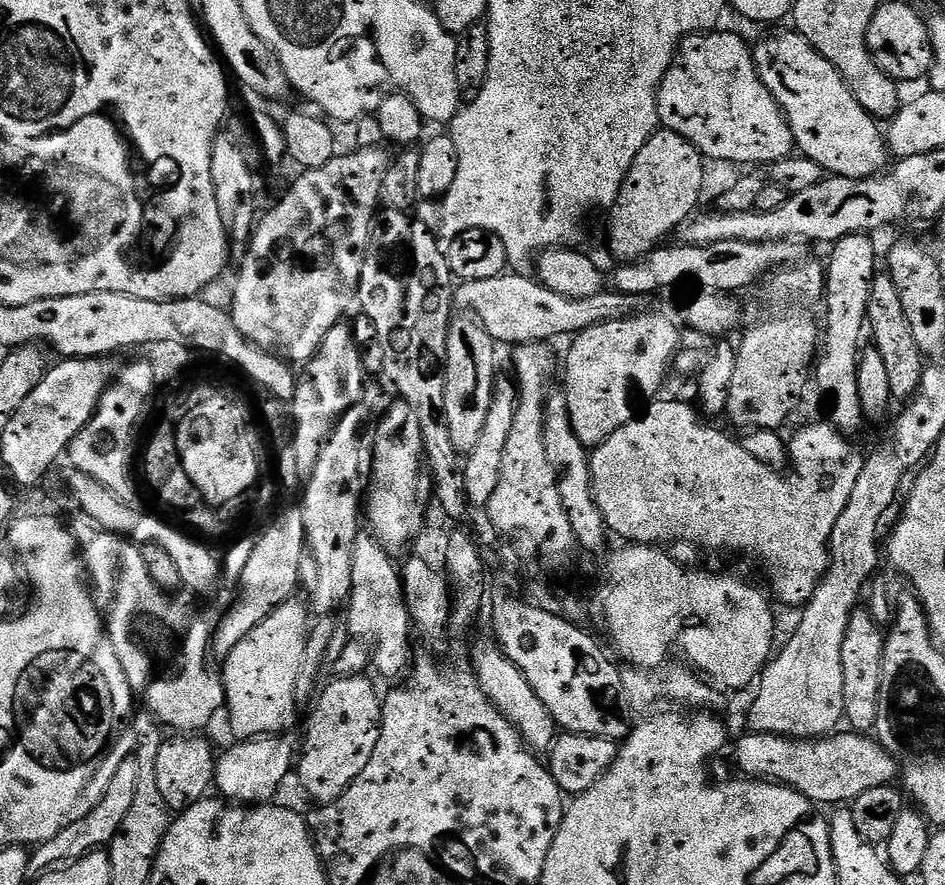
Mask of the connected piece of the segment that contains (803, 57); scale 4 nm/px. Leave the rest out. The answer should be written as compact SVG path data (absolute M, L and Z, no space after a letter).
M795 30L784 32L780 37L772 36L760 45L755 45L754 59L756 72L770 94L780 103L780 108L788 118L792 138L799 155L810 158L824 167L825 173L864 180L867 176L883 173L890 164L890 151L885 133L878 125L877 117L871 116L854 98L846 86L842 74L806 38Z

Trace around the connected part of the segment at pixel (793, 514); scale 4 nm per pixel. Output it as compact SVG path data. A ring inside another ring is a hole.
M657 398L651 403L647 405L637 415L636 419L629 422L626 426L622 426L618 430L614 430L614 434L610 434L610 438L606 438L606 442L602 442L599 446L597 446L594 451L591 453L590 459L592 462L592 483L594 485L594 491L596 494L596 504L602 510L602 518L604 519L605 524L608 526L609 533L621 536L621 541L624 542L635 542L637 544L650 544L653 546L669 546L668 544L689 544L692 548L705 548L708 552L741 552L744 556L757 556L758 559L761 560L762 563L768 567L768 576L772 579L772 588L776 591L775 599L779 601L781 600L784 604L797 604L797 606L803 606L808 603L809 600L812 599L813 594L816 592L816 586L823 580L824 575L829 570L830 567L830 541L832 535L834 534L834 526L838 522L838 518L842 518L842 510L846 510L846 506L850 502L850 496L854 494L854 486L858 486L858 478L862 478L862 470L864 469L864 462L866 459L865 453L860 453L858 449L855 448L853 441L849 439L847 436L843 436L841 432L832 424L827 422L821 422L821 424L808 424L805 426L801 432L796 432L792 436L790 436L790 469L792 468L792 473L789 476L783 476L785 473L783 471L771 468L770 466L766 466L762 462L758 462L758 458L754 458L754 454L750 454L750 450L746 450L743 446L743 443L739 439L731 440L730 437L727 436L724 432L719 432L716 428L711 428L710 425L704 424L708 423L705 420L705 417L701 415L699 411L695 407L691 408L690 405L687 404L684 400L664 400L665 398Z

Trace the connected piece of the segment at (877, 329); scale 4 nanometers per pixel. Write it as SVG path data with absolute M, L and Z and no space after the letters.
M877 275L876 281L872 284L867 327L870 329L870 336L876 339L873 340L874 347L886 361L886 370L890 377L890 390L893 397L914 397L920 389L926 359L922 350L918 348L917 339L914 338L914 333L910 328L910 318L906 314L900 291L891 275Z

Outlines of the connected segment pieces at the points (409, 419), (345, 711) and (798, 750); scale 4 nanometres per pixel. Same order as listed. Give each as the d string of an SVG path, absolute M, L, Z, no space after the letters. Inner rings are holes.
M395 403L385 410L384 417L376 424L376 437L372 440L372 489L366 492L366 520L372 523L371 535L389 550L406 547L423 526L424 496L420 491L424 488L424 472L426 476L422 426L418 426L416 415L408 404Z
M361 674L354 677L342 677L340 679L337 679L337 678L330 679L331 681L329 682L329 684L327 681L327 683L323 685L322 691L319 693L319 695L317 695L316 703L314 707L311 709L311 711L307 713L307 716L309 715L308 716L308 729L306 729L304 732L304 748L302 744L302 751L299 753L299 756L298 756L298 772L300 768L300 784L302 787L305 788L306 791L308 791L308 796L310 799L317 800L315 802L317 805L323 806L323 805L329 804L330 802L334 802L338 798L342 798L342 794L350 786L350 782L354 782L354 778L358 778L358 774L362 774L362 770L366 770L366 766L370 766L370 757L374 755L374 746L378 746L378 738L380 737L380 717L382 715L382 700L379 695L376 697L376 688L374 685L371 684L370 681L367 680L367 678L368 678L367 675Z
M844 730L823 738L793 738L754 731L747 735L736 744L736 764L744 771L741 773L753 780L784 784L817 806L847 805L866 794L866 790L892 784L898 776L897 757L868 734Z

